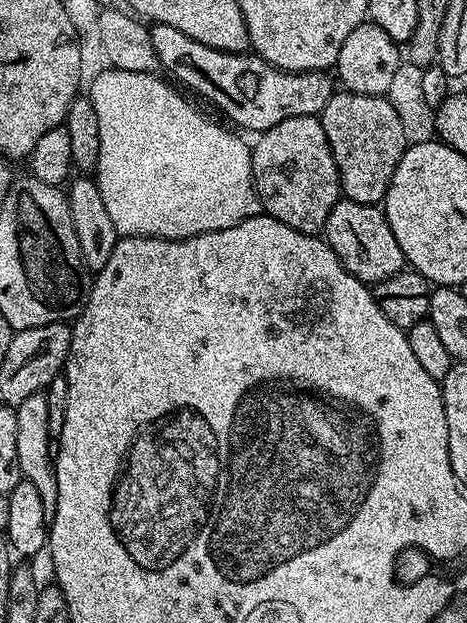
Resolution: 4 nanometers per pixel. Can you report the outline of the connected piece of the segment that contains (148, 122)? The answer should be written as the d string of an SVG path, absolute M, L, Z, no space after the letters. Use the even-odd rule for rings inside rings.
M109 68L94 80L89 90L100 124L97 180L101 200L105 202L109 219L113 219L113 227L117 227L120 238L196 237L233 227L246 217L256 216L261 209L251 174L251 145L243 142L238 137L240 134L226 124L218 125L213 118L206 117L194 105L194 100L186 101L182 97L184 94L167 81L162 81L155 73Z

